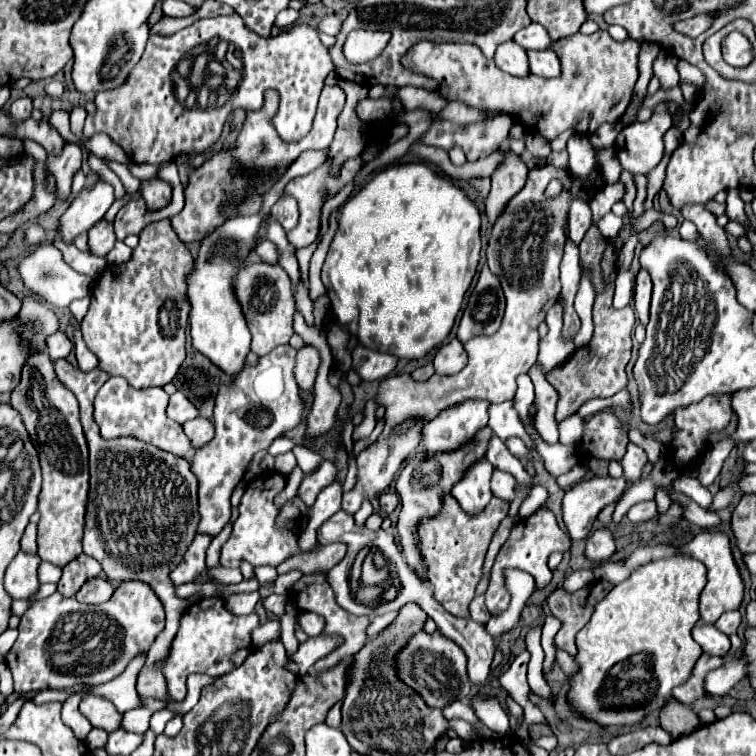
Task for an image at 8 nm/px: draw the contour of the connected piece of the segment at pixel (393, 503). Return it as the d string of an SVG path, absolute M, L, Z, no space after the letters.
M385 492L385 494L381 494L379 496L379 504L381 504L381 512L385 514L385 516L389 516L395 508L397 508L397 494L393 494L393 492Z

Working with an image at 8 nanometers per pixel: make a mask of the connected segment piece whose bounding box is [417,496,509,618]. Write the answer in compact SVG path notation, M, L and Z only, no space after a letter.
M445 496L441 514L435 518L425 518L417 526L421 538L421 550L425 554L427 564L427 578L435 588L435 600L451 612L453 616L467 618L469 616L469 602L473 600L475 586L481 578L483 558L487 554L489 542L493 532L497 530L499 522L507 516L509 502L493 498L487 508L479 516L467 516L453 496Z

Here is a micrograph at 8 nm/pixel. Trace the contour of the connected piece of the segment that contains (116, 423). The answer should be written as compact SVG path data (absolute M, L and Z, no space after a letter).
M109 378L95 396L93 418L99 426L101 436L107 440L119 438L119 436L129 436L129 438L143 440L147 444L155 444L157 448L171 452L175 456L189 458L193 454L191 440L185 436L181 424L175 424L171 418L167 418L167 414L165 414L167 402L169 402L169 396L163 388L137 390L123 378Z

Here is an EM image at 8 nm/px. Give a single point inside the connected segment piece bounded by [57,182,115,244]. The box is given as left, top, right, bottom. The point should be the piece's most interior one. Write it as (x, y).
(89, 207)

